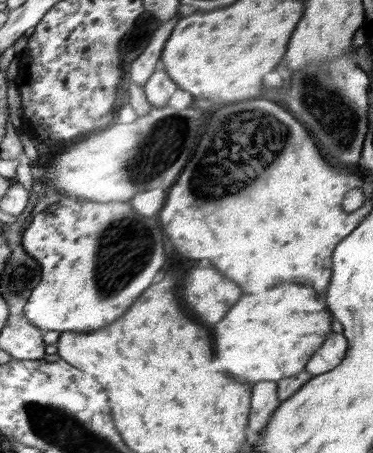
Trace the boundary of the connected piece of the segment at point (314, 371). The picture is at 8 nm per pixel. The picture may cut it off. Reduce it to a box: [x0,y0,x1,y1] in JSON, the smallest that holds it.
[305,331,349,376]

